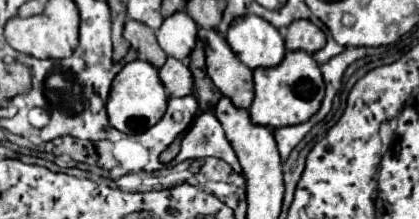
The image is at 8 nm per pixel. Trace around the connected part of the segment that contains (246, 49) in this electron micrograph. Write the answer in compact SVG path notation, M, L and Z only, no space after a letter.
M239 16L231 22L227 42L249 68L271 68L285 56L285 42L275 26L259 16Z

